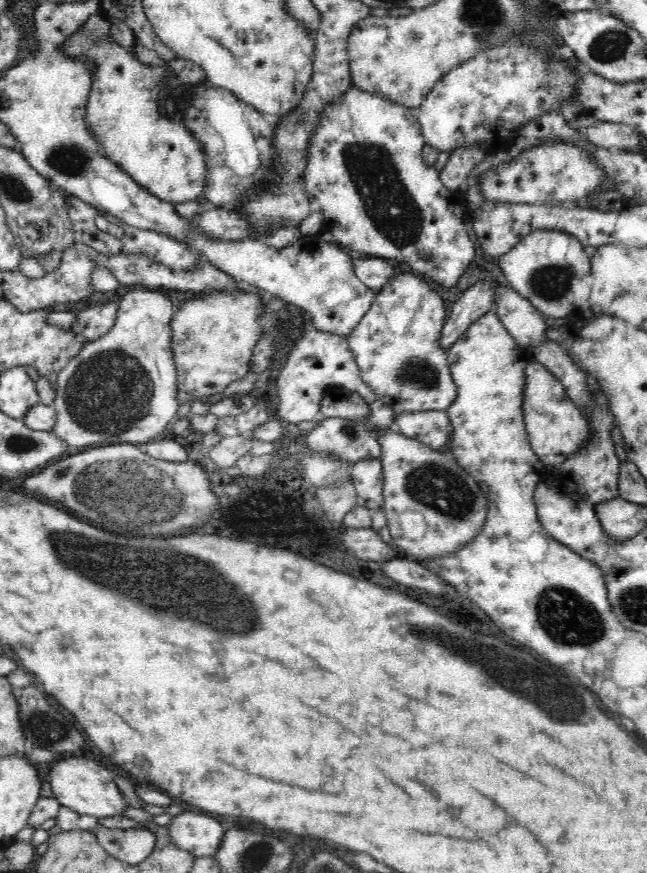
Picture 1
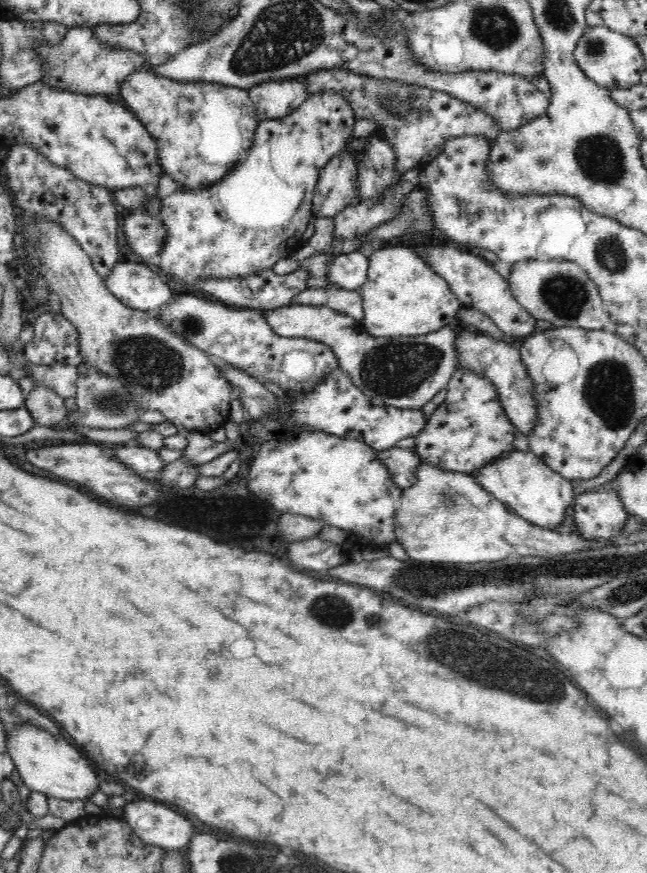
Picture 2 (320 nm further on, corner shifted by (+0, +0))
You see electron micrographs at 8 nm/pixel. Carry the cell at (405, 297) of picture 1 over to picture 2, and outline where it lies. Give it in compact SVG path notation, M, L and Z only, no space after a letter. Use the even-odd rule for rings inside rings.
M395 241L392 247L376 246L368 253L369 267L366 282L362 287L364 320L362 326L373 337L425 335L439 331L457 319L458 309L462 303L458 301L450 285L436 274L419 255L414 254L404 241Z

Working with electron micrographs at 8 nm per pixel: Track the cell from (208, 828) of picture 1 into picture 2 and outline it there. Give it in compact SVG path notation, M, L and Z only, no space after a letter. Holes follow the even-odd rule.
M150 798L127 801L123 810L121 818L146 844L184 852L196 834L190 820L162 804L154 804Z

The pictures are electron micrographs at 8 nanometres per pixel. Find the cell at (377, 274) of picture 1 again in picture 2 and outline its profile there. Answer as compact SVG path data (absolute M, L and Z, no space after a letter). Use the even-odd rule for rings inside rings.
M361 251L334 255L327 264L327 281L337 289L356 290L366 282L368 254Z

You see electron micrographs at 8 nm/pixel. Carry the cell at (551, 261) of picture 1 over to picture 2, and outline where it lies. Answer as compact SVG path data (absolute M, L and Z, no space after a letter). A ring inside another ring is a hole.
M520 260L511 265L508 284L514 299L536 320L546 320L556 328L576 327L586 330L602 330L610 322L604 311L597 284L590 278L588 271L570 260Z

